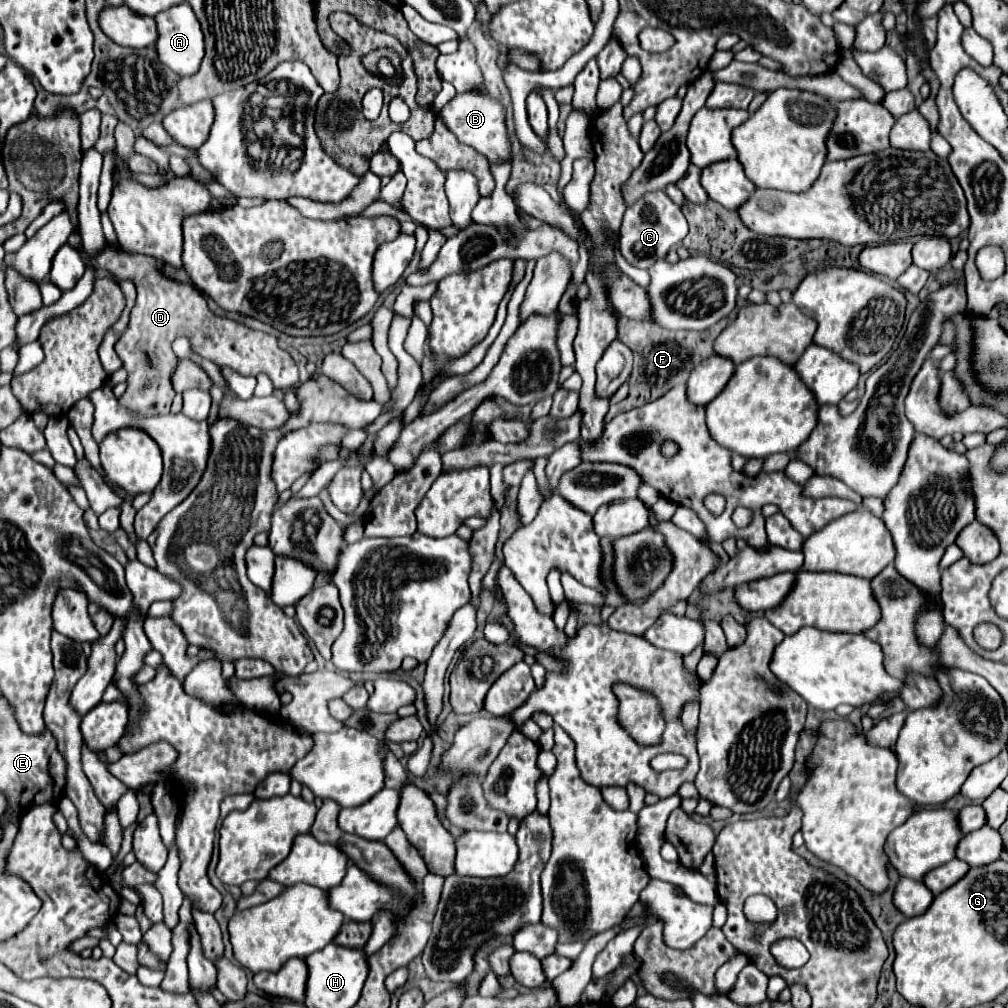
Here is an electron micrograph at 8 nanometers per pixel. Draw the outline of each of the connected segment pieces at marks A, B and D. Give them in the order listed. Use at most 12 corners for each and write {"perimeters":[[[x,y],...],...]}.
{"perimeters":[[[184,1],[158,13],[156,53],[178,75],[194,75],[204,35]],[[456,95],[436,117],[490,163],[510,161],[504,107]],[[106,241],[96,267],[138,289],[118,341],[120,405],[166,415],[172,341],[240,375],[298,381],[276,337],[214,315],[164,261]]]}

